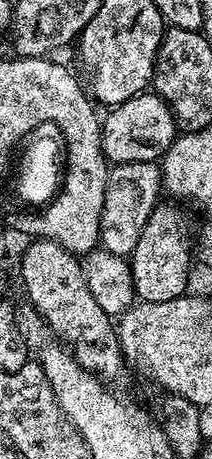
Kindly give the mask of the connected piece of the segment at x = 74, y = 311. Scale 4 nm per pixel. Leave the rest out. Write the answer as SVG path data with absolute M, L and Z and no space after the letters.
M34 238L29 243L22 256L22 284L27 298L55 332L51 333L70 349L74 361L87 372L110 382L124 369L116 324L93 298L79 257L55 240Z

